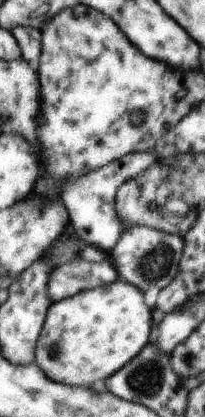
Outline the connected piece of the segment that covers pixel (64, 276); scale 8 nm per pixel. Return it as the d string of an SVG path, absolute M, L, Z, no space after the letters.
M109 257L102 262L87 262L74 258L74 264L56 268L50 276L50 301L60 301L78 294L82 290L98 288L102 284L113 284L120 278Z

